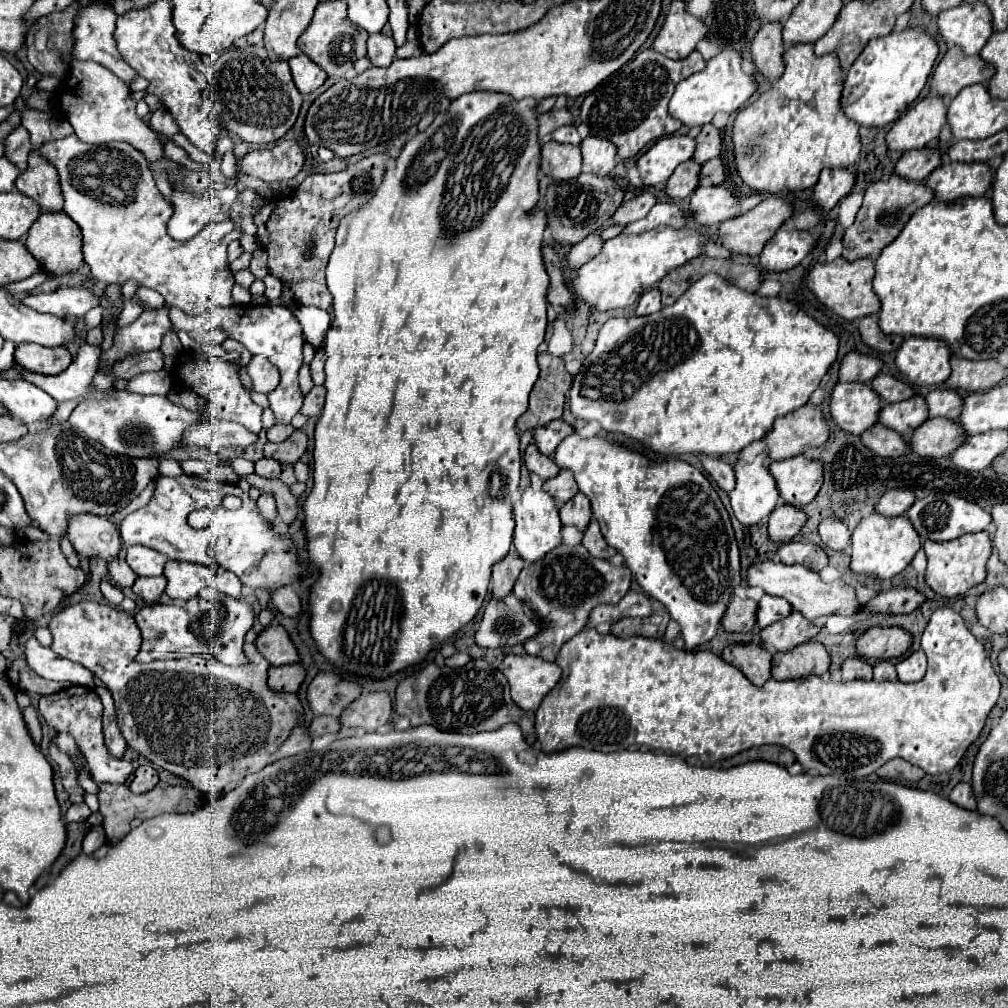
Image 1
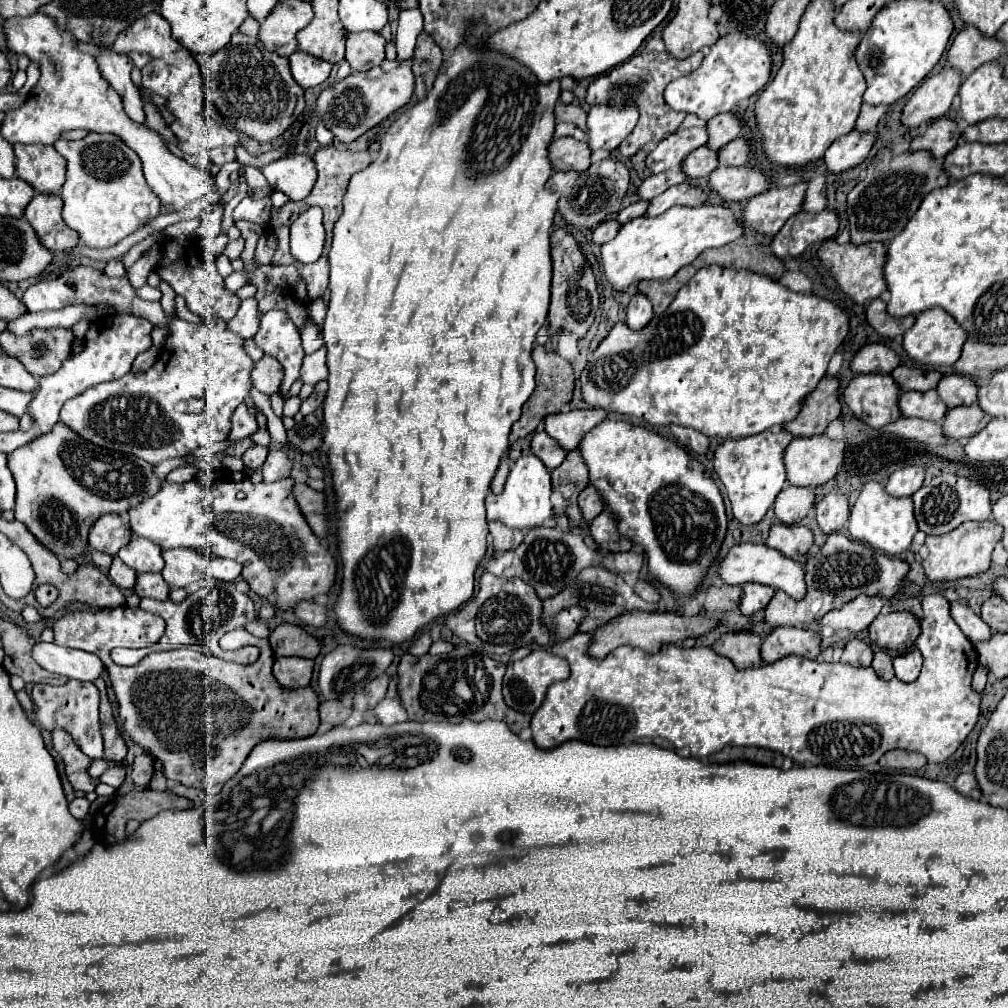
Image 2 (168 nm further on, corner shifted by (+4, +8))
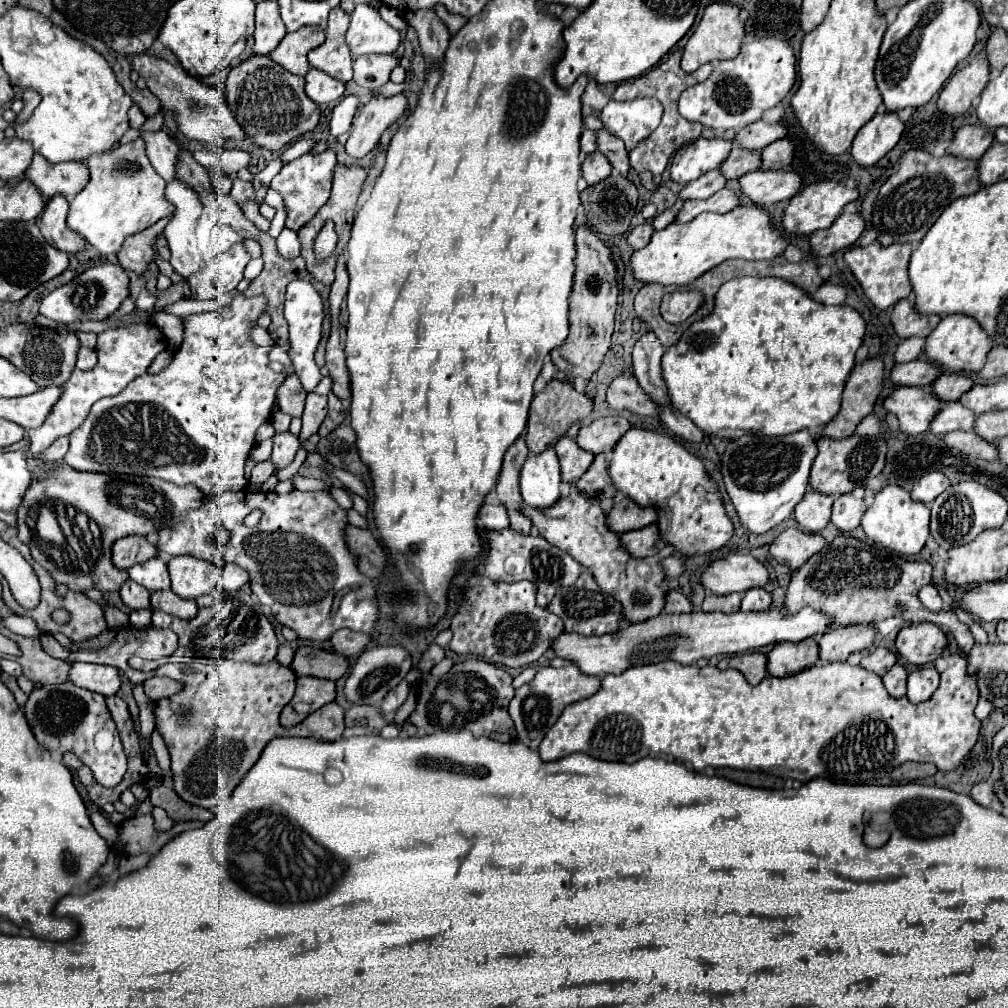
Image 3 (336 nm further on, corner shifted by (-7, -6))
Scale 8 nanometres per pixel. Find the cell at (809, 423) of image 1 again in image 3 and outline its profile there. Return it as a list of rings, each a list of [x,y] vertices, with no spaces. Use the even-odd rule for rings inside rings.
[[[872,358],[854,366],[844,386],[840,412],[824,426],[824,430],[820,430],[818,436],[834,440],[852,436],[858,422],[872,412],[874,402],[882,390],[882,378],[884,366],[880,358]]]

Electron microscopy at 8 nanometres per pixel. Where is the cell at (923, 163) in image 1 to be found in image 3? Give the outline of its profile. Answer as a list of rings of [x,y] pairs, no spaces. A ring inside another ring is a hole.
[[[962,126],[960,130],[954,132],[952,144],[948,146],[946,154],[968,158],[968,160],[978,160],[992,142],[994,140],[990,136],[990,130],[982,126]]]

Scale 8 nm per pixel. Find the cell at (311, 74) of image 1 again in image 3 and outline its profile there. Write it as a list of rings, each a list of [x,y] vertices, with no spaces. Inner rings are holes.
[[[310,68],[306,74],[306,94],[316,104],[328,104],[344,94],[344,82],[328,76],[322,70]]]

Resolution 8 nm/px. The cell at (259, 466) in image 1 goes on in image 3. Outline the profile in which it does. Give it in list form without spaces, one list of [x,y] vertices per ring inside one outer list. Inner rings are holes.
[[[272,460],[258,462],[258,464],[252,468],[250,482],[252,482],[252,484],[262,484],[262,482],[266,482],[272,474],[274,474],[274,464],[272,464]]]

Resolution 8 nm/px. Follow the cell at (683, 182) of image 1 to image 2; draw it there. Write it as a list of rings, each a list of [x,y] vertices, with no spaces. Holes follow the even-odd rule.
[[[701,146],[701,148],[693,150],[685,158],[685,162],[683,162],[683,170],[685,170],[685,174],[691,180],[709,176],[717,166],[719,166],[719,162],[717,162],[717,150],[709,150],[707,146]]]

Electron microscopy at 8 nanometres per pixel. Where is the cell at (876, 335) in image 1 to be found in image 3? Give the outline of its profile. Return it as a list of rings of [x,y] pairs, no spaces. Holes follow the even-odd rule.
[[[908,298],[900,300],[892,312],[892,326],[900,338],[926,338],[938,322],[938,316],[916,316],[912,312],[912,300]]]

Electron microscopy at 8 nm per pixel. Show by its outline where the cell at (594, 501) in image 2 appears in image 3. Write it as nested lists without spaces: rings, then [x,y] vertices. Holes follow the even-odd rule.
[[[628,498],[618,500],[606,514],[606,526],[616,534],[622,534],[626,530],[638,530],[654,522],[656,522],[656,508],[640,508]]]

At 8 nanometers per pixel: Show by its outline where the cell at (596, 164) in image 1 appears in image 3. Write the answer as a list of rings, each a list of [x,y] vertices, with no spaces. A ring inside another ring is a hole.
[[[638,98],[638,100],[628,100],[628,102],[614,102],[610,100],[606,104],[606,108],[600,114],[600,120],[604,124],[604,128],[620,138],[626,144],[626,150],[634,150],[638,146],[638,142],[646,140],[654,128],[660,124],[660,116],[662,116],[662,104],[656,98]]]

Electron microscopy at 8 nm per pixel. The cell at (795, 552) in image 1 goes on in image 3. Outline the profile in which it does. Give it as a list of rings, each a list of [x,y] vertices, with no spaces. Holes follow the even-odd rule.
[[[798,528],[784,530],[770,546],[770,554],[780,562],[798,570],[808,562],[810,556],[818,554],[824,546],[824,538],[820,534],[802,532]]]

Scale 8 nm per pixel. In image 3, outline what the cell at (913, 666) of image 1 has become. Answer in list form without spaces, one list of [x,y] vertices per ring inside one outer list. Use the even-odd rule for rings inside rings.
[[[932,666],[914,670],[908,676],[908,700],[912,704],[928,700],[934,694],[934,690],[938,688],[938,682],[940,682],[940,676]]]

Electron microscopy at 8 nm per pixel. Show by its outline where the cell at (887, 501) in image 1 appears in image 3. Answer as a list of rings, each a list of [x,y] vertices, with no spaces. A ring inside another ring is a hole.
[[[928,472],[920,480],[916,480],[916,484],[910,492],[912,500],[922,502],[922,504],[930,504],[932,500],[936,500],[946,490],[948,484],[950,482],[942,472]]]

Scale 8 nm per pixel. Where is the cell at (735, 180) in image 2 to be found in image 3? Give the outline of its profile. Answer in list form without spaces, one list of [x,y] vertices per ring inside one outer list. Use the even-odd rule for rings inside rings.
[[[754,170],[744,174],[738,182],[744,196],[760,208],[766,208],[782,200],[790,200],[800,188],[798,174],[776,170]]]

